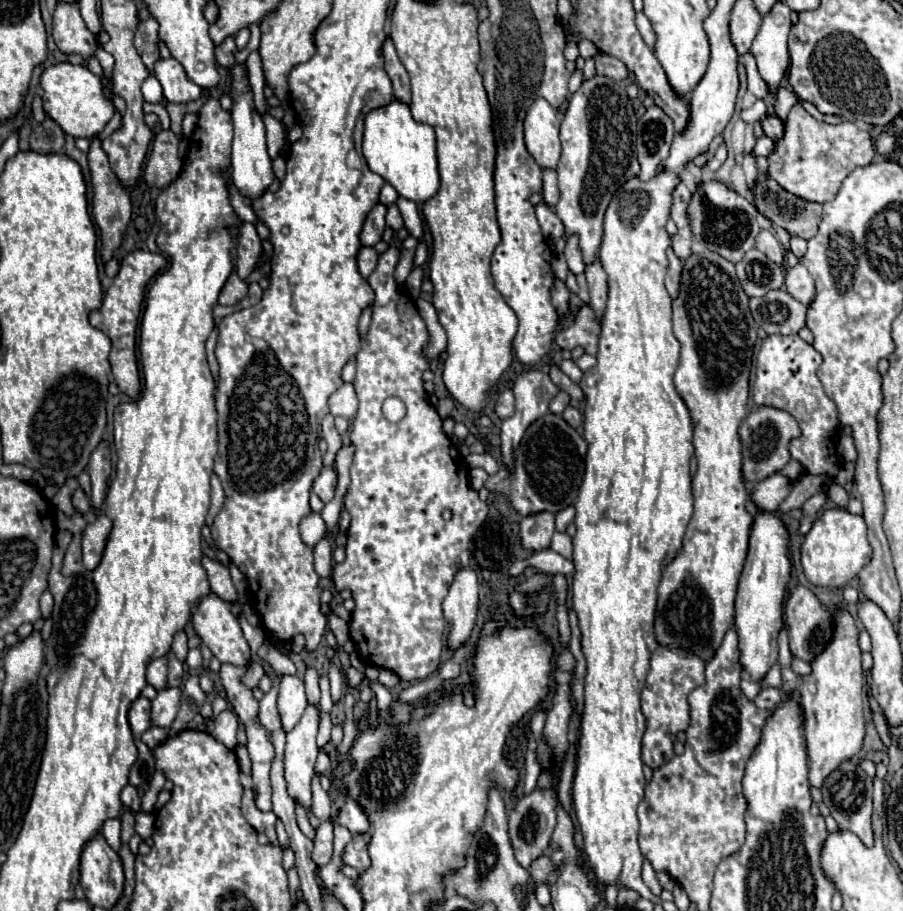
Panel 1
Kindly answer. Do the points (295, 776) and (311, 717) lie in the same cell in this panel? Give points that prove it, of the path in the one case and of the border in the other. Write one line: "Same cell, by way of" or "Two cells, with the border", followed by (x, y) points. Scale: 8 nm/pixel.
Same cell, by way of (299, 745)

